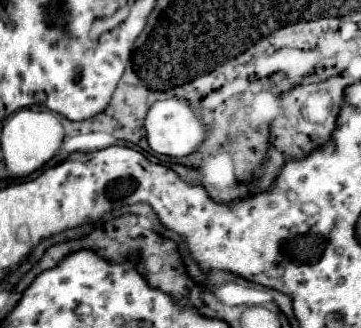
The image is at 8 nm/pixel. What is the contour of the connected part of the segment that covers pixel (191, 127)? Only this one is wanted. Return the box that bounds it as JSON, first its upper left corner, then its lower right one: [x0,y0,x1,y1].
[145,97,207,159]

